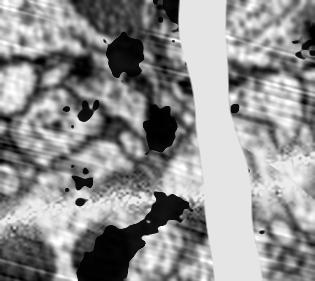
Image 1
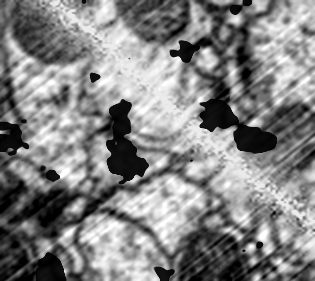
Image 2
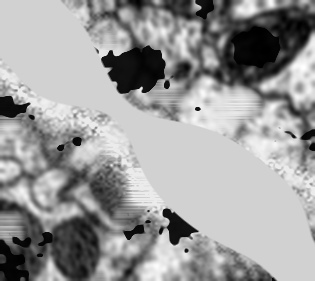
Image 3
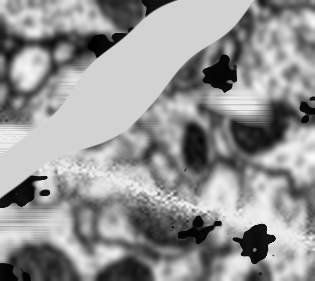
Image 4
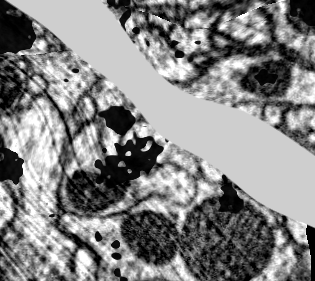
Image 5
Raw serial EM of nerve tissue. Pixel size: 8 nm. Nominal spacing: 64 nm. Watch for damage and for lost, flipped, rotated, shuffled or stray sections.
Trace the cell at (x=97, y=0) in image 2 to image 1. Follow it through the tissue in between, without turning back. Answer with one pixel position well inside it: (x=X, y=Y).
(x=8, y=178)

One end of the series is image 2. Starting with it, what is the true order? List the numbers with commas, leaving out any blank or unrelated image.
2, 5, 3, 4, 1

